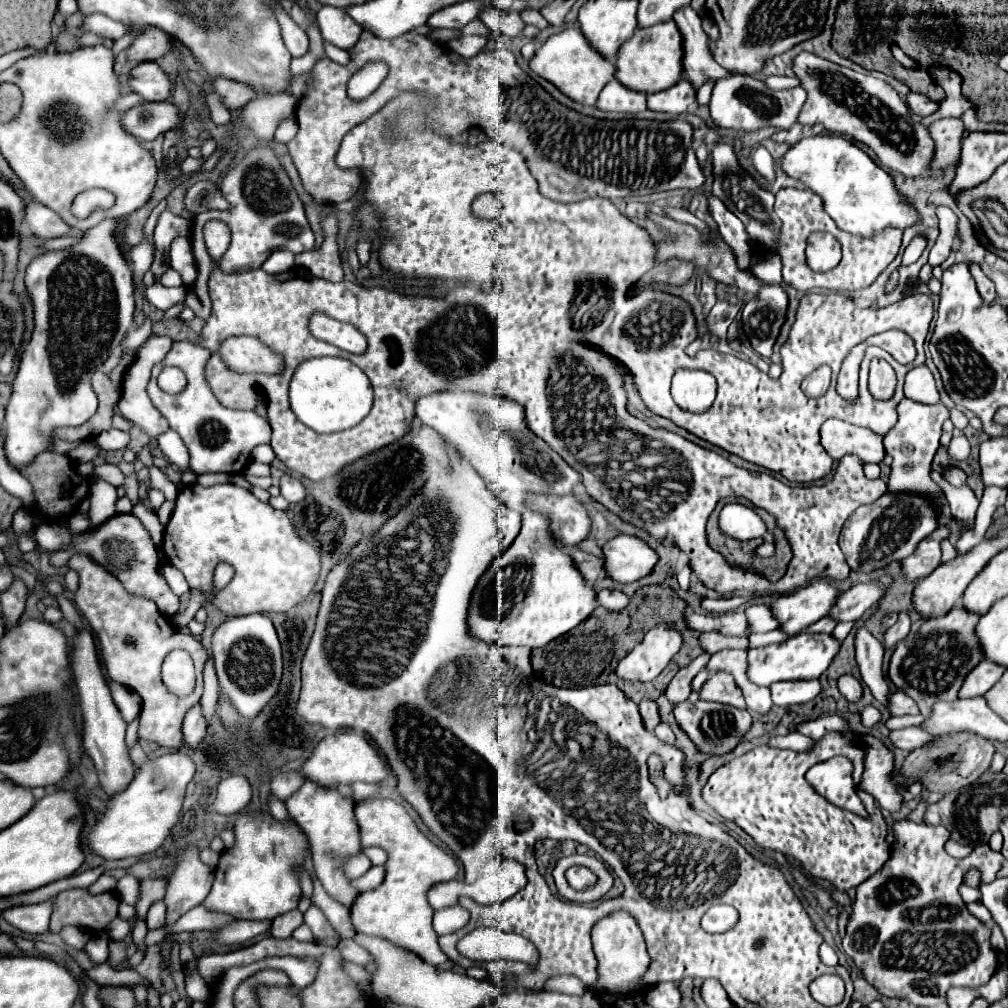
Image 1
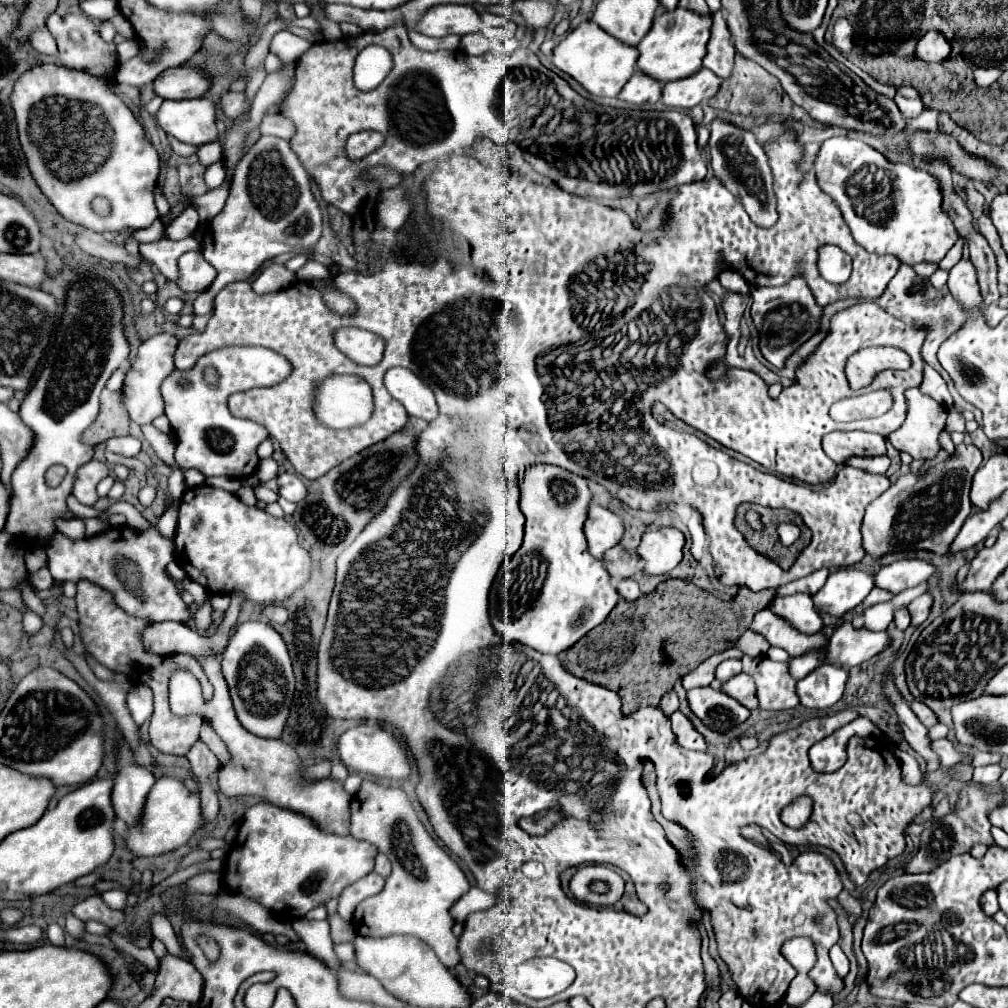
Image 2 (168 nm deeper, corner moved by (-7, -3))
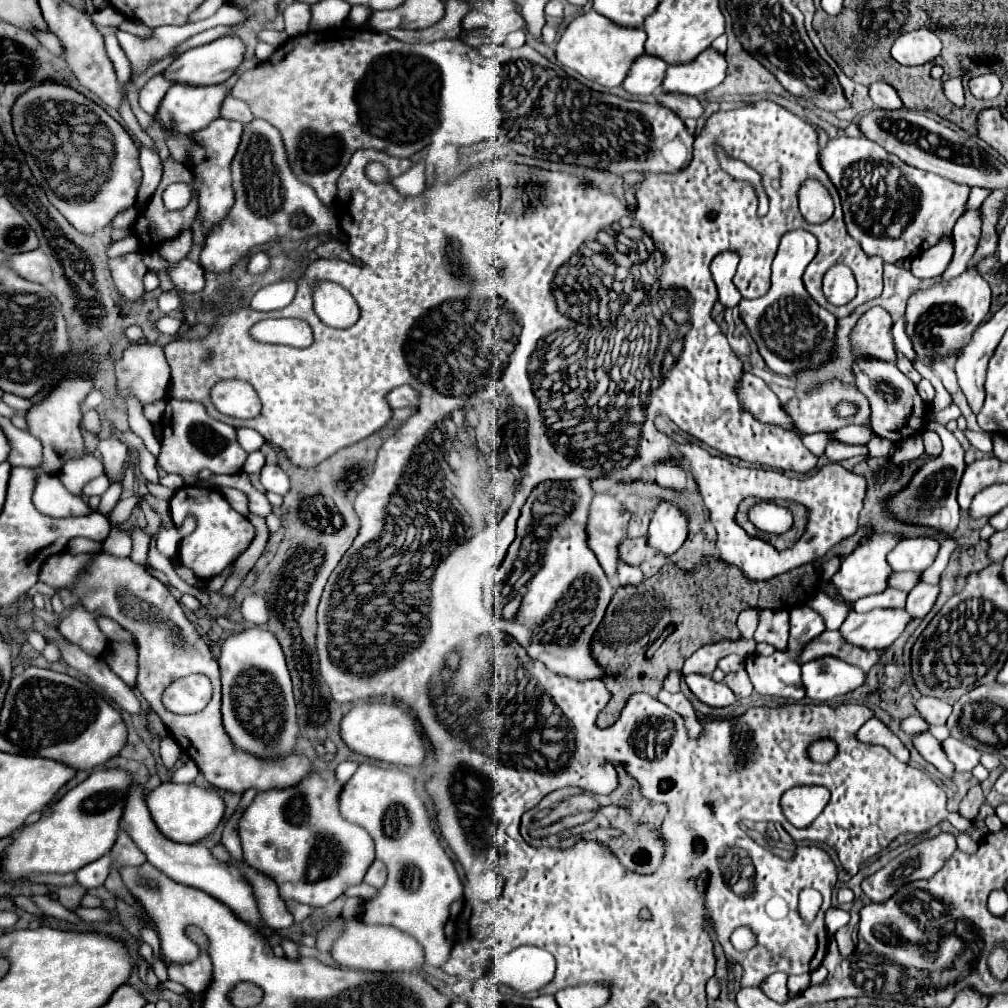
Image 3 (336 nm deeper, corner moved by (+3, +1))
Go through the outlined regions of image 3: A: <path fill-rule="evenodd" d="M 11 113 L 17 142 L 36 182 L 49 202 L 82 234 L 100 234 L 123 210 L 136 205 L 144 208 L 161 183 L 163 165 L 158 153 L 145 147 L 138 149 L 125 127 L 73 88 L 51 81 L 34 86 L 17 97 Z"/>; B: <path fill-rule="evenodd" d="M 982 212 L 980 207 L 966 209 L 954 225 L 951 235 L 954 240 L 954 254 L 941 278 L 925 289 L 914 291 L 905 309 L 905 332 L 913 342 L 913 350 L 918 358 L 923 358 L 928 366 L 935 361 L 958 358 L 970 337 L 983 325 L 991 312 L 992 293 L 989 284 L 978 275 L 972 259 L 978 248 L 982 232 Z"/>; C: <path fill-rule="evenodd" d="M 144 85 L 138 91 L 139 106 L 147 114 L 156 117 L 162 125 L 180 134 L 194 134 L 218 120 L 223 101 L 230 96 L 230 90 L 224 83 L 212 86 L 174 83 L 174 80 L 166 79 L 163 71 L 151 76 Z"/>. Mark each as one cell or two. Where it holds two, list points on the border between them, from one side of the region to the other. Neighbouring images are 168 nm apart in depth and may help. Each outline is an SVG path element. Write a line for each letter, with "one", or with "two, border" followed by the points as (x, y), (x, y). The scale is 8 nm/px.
A: two, border (140, 149), (141, 181), (135, 198), (137, 204)
B: two, border (971, 264), (953, 278), (948, 280), (941, 279)
C: two, border (174, 84), (166, 91), (160, 101), (156, 116)

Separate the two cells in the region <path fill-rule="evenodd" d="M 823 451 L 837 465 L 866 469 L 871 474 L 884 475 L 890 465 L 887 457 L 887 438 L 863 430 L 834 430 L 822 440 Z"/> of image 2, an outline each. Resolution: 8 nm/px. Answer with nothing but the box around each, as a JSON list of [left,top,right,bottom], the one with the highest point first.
[[822,430,887,465],[845,455,890,475]]

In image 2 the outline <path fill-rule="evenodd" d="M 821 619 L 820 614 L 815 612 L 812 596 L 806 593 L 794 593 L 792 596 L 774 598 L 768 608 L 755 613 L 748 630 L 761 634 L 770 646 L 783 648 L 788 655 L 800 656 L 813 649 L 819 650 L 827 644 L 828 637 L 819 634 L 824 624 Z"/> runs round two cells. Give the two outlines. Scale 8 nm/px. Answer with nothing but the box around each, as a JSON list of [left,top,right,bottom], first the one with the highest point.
[[768,593,824,633],[748,608,828,656]]

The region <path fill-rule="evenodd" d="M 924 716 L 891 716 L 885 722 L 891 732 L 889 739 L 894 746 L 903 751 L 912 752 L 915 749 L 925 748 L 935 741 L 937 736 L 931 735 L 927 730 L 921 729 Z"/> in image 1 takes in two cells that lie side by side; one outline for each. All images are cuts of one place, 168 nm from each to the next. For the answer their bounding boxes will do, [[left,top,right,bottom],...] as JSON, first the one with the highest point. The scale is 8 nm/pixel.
[[885,714,925,731],[889,727,937,752]]

